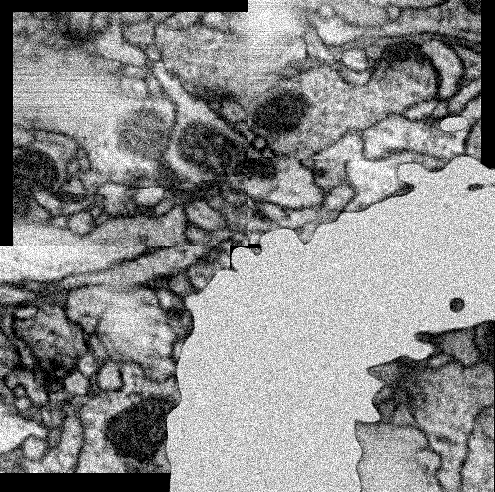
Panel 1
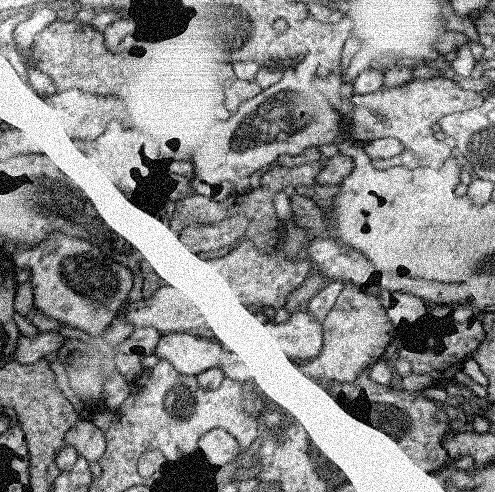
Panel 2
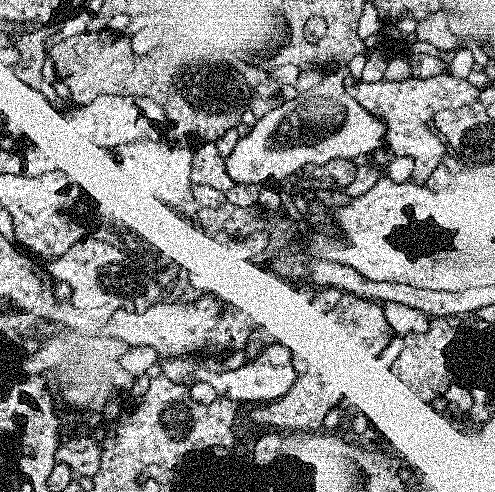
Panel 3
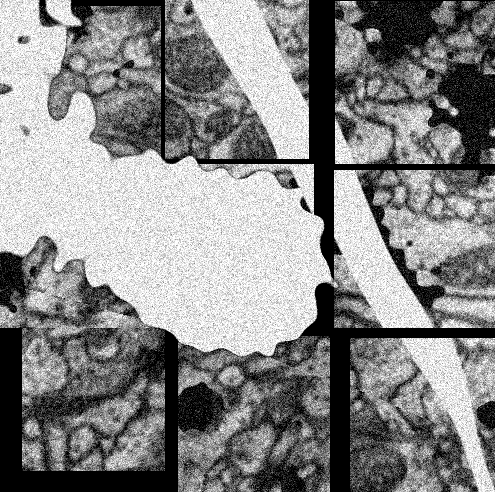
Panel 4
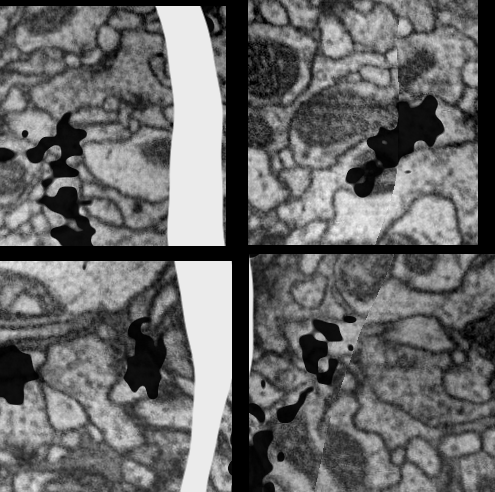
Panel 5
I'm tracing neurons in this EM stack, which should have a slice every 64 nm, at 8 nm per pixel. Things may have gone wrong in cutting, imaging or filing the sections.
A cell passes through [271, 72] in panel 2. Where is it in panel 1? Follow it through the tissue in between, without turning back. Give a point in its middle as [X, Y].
[231, 110]

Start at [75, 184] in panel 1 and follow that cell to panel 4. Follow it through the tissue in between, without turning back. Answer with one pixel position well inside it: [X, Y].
[436, 205]

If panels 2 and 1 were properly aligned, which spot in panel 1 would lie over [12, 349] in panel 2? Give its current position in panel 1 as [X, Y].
[474, 347]

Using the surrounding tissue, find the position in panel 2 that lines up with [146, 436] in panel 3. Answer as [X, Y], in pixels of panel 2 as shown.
[152, 421]

